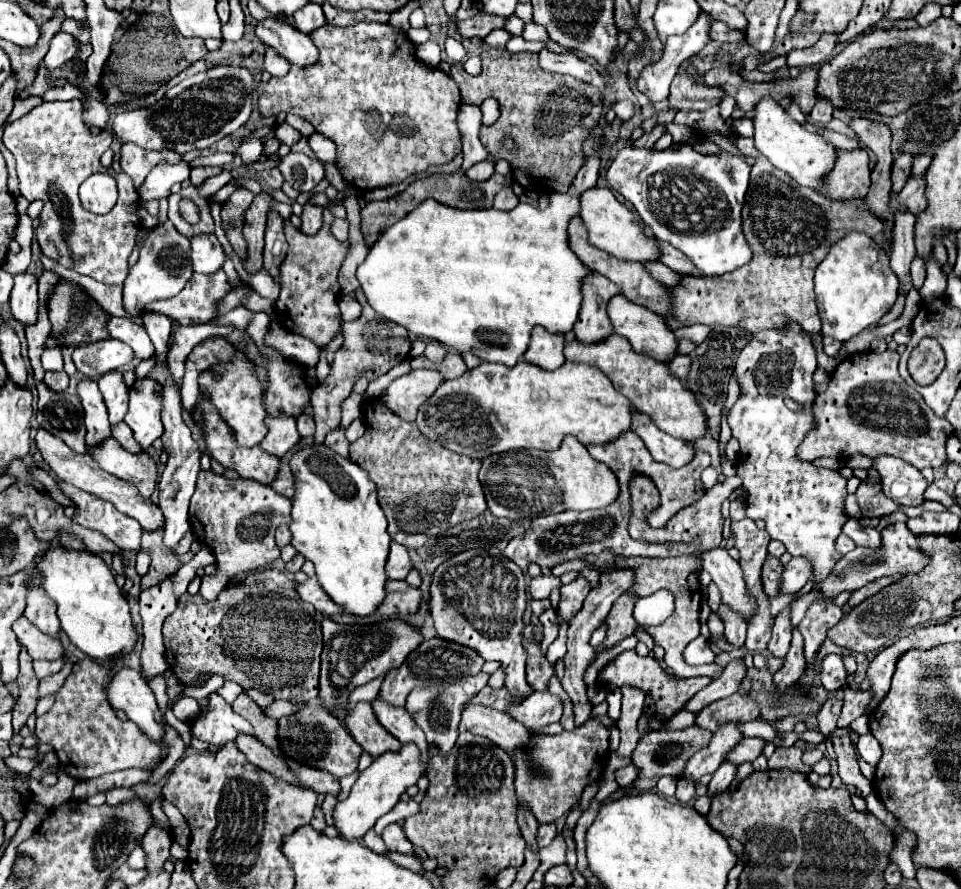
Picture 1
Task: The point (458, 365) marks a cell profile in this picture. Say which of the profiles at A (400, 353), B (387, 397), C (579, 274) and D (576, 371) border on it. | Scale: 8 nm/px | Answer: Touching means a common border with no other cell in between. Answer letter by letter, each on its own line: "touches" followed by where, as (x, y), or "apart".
A: apart
B: touches (437, 371)
C: touches (453, 352)
D: touches (457, 376)

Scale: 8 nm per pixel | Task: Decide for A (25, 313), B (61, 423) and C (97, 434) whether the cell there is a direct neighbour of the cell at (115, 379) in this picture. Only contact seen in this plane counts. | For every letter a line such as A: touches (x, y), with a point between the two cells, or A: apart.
A: apart
B: apart
C: touches (103, 402)

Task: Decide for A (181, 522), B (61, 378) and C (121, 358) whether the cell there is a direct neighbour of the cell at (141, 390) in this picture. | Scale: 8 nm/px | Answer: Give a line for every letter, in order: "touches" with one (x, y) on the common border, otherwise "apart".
A: touches (160, 412)
B: apart
C: apart

